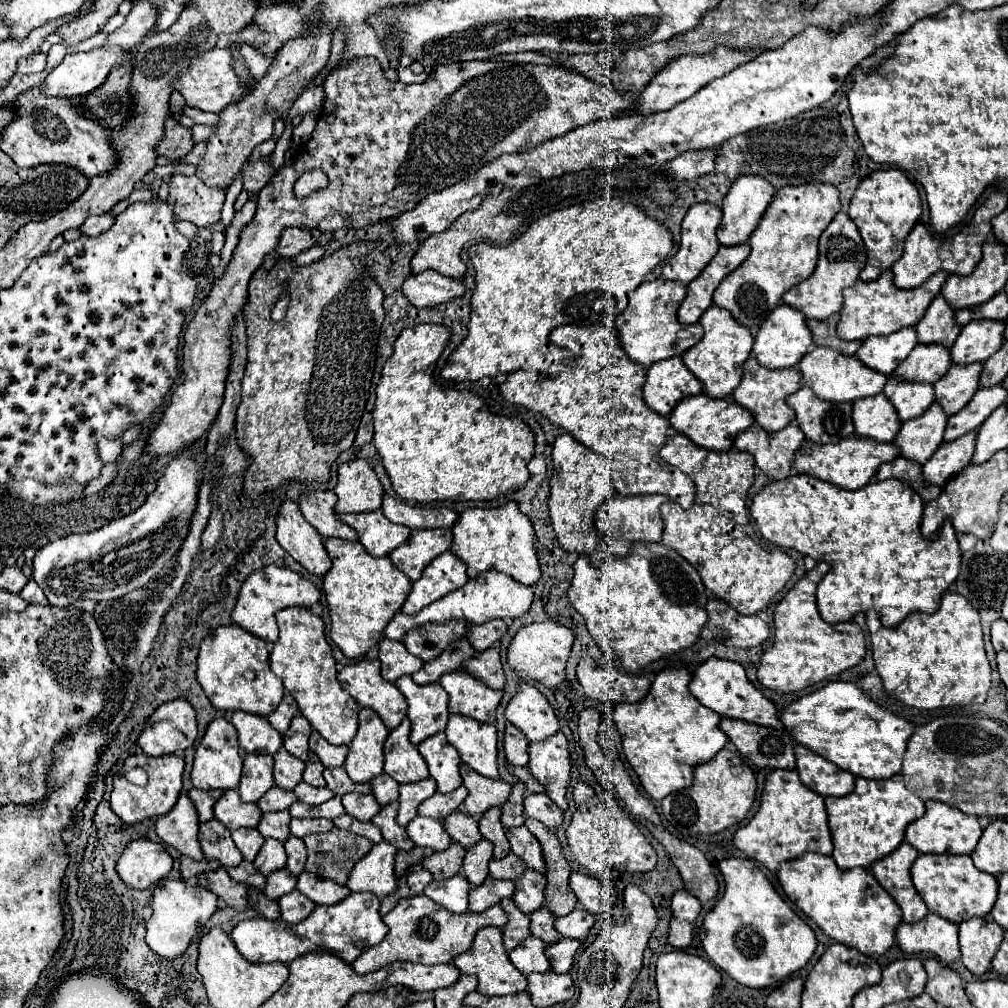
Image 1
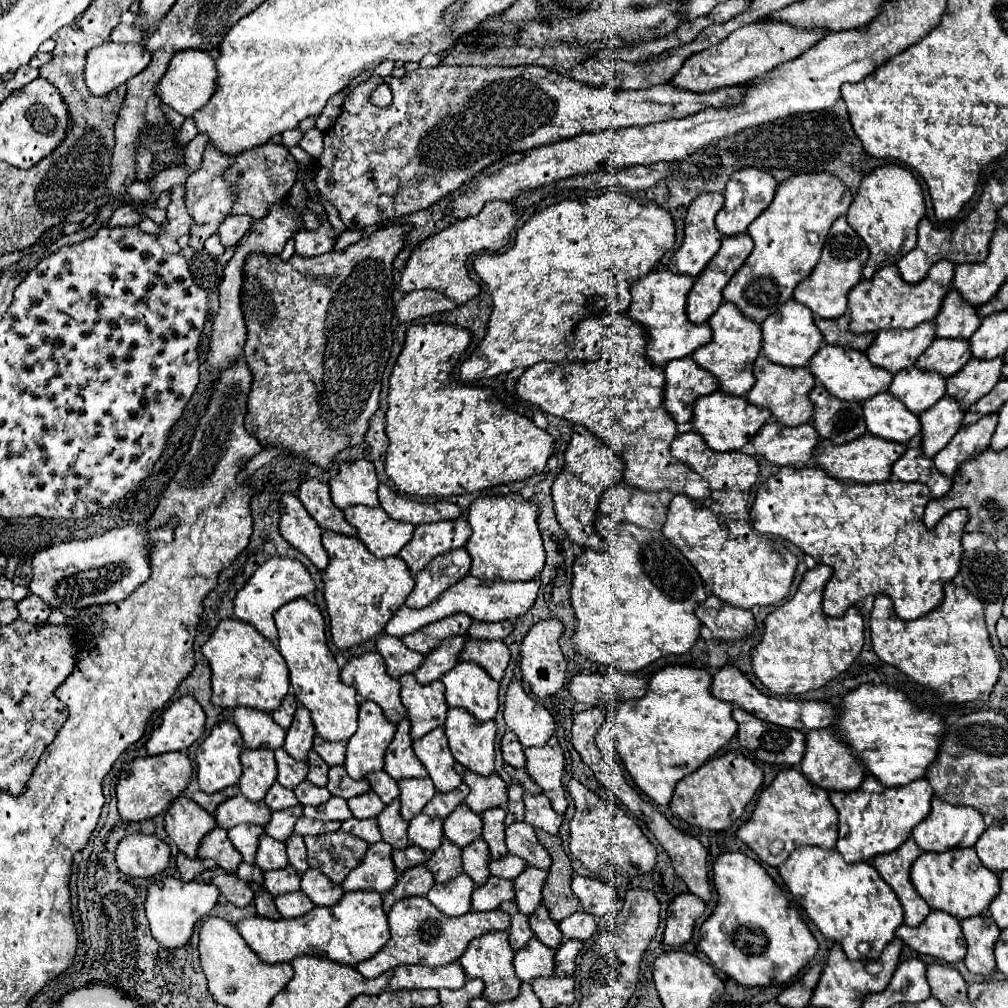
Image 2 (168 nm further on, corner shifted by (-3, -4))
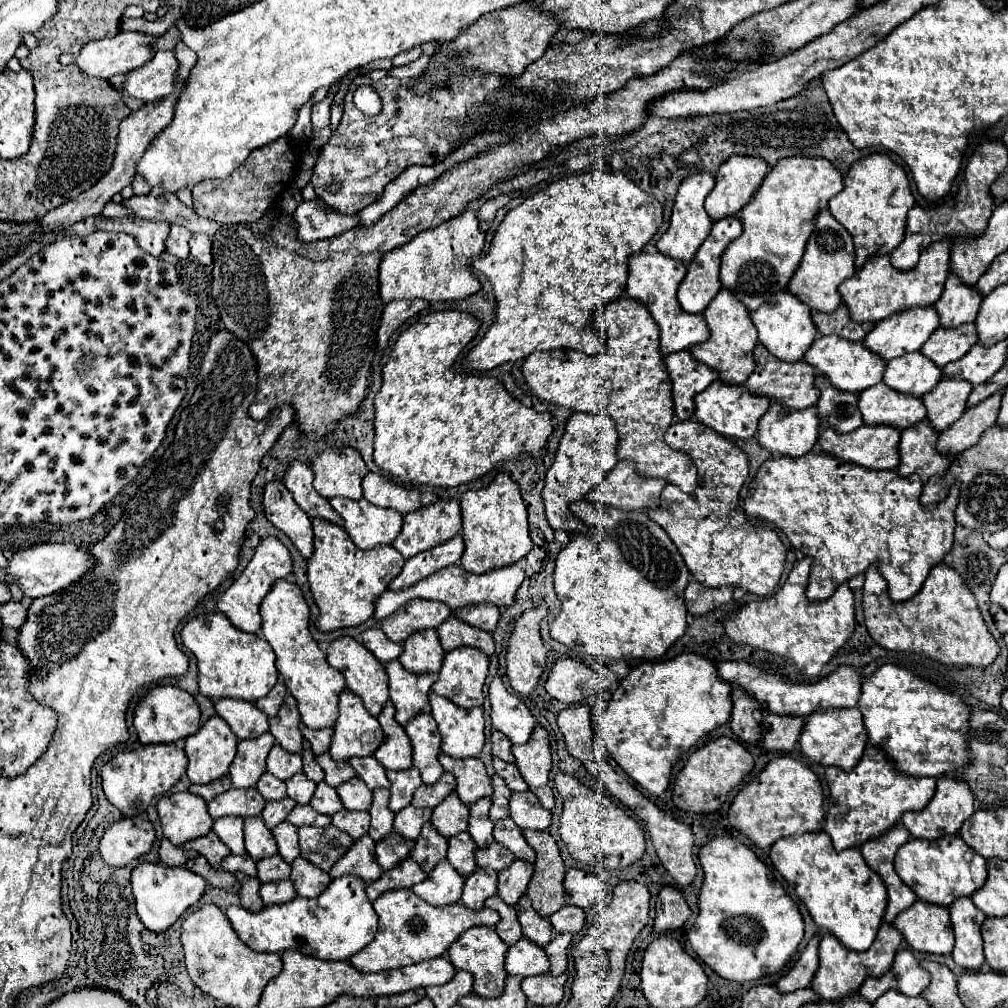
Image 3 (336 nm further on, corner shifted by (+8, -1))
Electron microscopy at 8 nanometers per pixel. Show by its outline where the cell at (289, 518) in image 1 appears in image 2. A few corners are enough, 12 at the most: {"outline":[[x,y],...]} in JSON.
{"outline":[[297,495],[281,499],[281,535],[319,571],[329,563],[321,527]]}

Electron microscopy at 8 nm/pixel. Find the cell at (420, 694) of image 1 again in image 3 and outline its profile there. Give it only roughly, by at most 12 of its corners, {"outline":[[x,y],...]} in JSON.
{"outline":[[398,660],[384,664],[396,720],[430,712],[438,672],[414,674]]}

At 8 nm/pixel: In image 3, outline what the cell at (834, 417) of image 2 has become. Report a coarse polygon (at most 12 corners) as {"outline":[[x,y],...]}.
{"outline":[[828,388],[820,390],[818,414],[824,428],[846,434],[864,424],[858,396]]}

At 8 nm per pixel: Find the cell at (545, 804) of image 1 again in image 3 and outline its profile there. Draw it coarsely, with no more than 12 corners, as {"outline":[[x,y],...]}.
{"outline":[[526,792],[510,798],[510,818],[518,828],[546,830],[550,812]]}

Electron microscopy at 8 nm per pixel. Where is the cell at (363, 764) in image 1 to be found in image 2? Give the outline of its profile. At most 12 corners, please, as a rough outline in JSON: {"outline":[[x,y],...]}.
{"outline":[[363,701],[347,741],[351,779],[383,769],[395,735],[383,711]]}

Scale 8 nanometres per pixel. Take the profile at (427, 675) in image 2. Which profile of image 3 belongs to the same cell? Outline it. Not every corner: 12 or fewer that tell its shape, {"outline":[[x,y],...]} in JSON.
{"outline":[[436,630],[404,640],[400,664],[438,672],[444,650]]}

